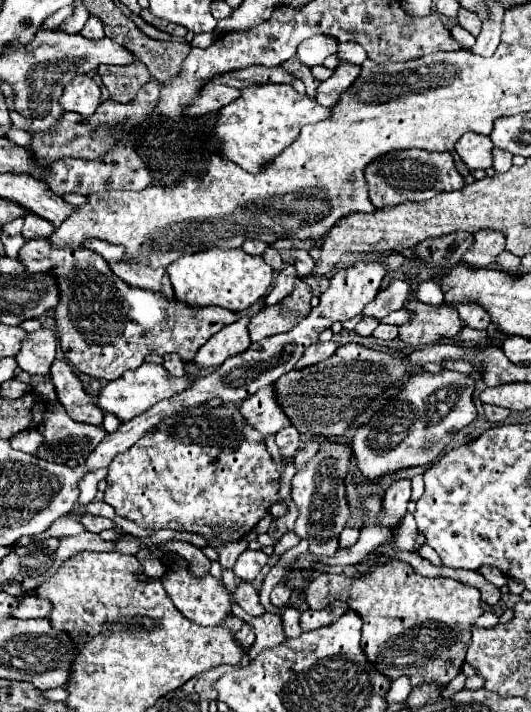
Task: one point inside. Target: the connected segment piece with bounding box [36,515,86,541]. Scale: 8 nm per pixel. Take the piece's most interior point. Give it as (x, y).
(65, 526)

